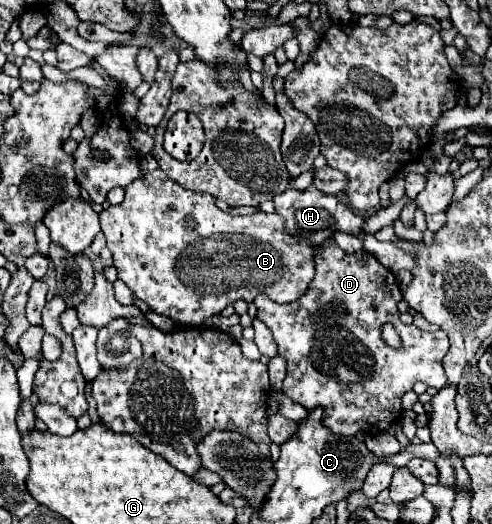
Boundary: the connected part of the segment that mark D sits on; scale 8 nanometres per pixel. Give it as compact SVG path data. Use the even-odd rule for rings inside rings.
M328 239L322 245L324 249L316 255L316 275L308 291L290 305L278 305L266 295L258 295L258 299L254 299L254 305L258 309L256 319L260 319L272 331L278 345L278 355L286 359L288 371L282 391L292 401L300 403L308 411L314 407L324 407L328 411L328 429L336 435L356 435L358 431L374 433L374 429L384 431L400 419L402 395L410 391L416 381L422 381L436 389L442 389L446 385L442 359L448 353L448 335L444 331L420 331L418 327L404 325L400 321L396 305L402 299L402 291L394 273L384 269L384 265L374 255L366 251L348 255L334 243L334 239ZM384 323L392 323L400 333L400 349L384 343L380 329Z

